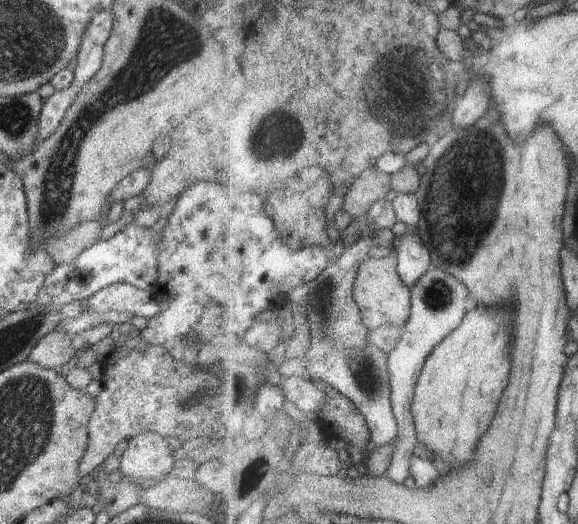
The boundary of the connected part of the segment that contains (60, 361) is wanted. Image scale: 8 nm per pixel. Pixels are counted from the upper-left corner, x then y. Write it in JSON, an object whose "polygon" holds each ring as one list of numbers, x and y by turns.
{"polygon":[[55,329,37,342,28,359,38,366,58,371,78,353,71,345,71,341,71,336,63,330]]}

